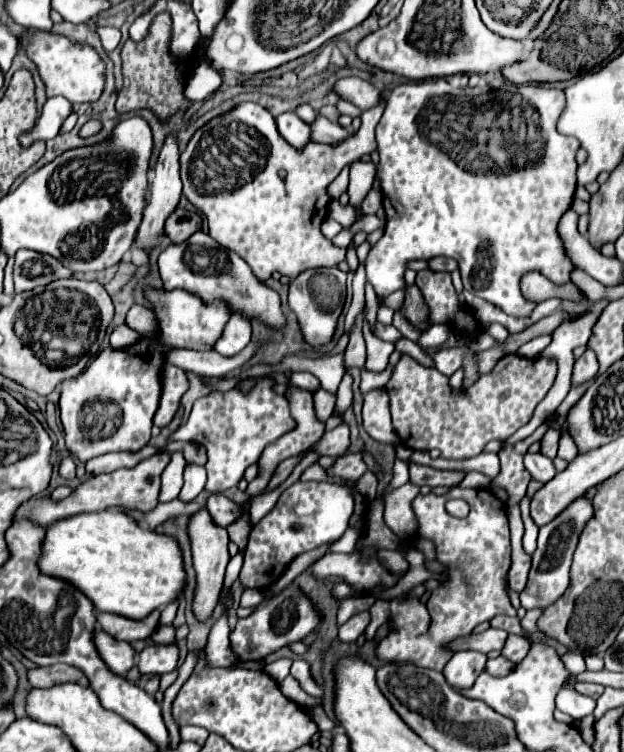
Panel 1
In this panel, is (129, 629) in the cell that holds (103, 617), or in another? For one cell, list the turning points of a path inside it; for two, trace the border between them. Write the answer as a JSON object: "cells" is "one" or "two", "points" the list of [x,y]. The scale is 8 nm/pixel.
{"cells":"one","points":[[116,626]]}

